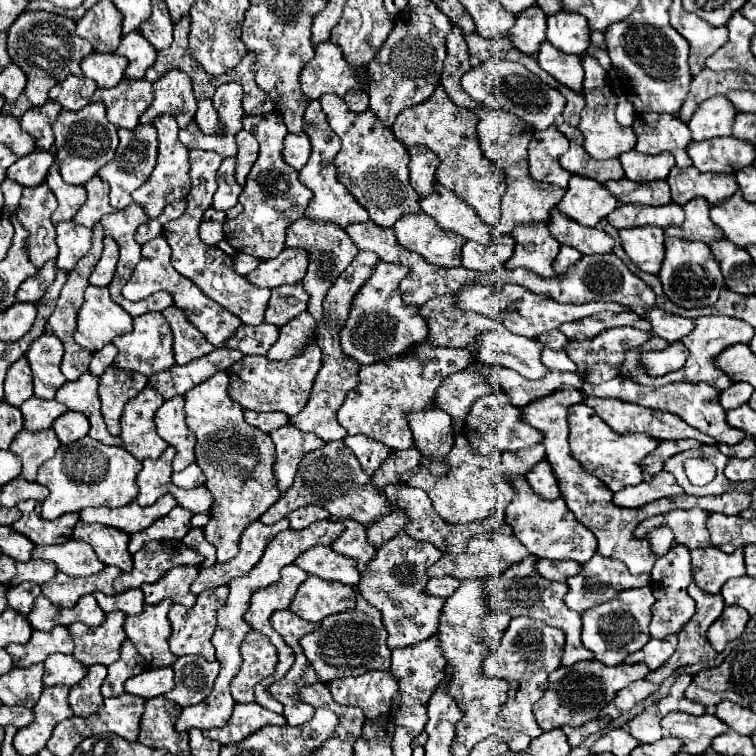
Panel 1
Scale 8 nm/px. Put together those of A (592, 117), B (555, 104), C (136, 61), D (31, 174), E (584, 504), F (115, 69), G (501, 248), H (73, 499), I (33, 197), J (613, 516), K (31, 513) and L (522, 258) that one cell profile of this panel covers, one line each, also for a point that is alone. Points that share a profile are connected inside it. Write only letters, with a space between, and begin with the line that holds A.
A
B
C
D
E J
F
G
H
I
K
L

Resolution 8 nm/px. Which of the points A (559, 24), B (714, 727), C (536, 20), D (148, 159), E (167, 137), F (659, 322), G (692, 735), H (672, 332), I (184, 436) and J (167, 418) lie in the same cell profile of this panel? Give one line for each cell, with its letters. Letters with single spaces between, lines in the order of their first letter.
A
B G
C
D
E
F H
I J

